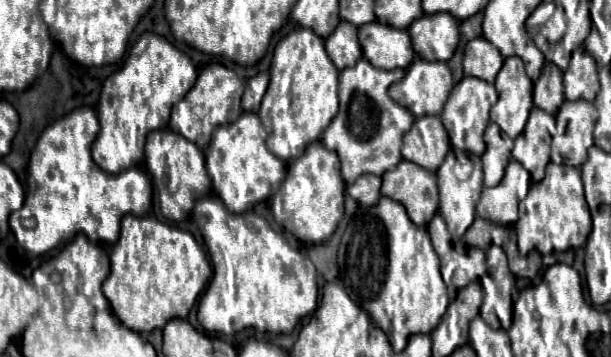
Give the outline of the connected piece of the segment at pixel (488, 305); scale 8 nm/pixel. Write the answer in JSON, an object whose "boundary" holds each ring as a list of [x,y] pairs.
{"boundary":[[[496,291],[484,293],[484,301],[482,301],[480,307],[480,317],[482,317],[490,327],[494,327],[494,329],[500,327],[500,321],[498,321],[498,317],[496,317],[496,313],[494,313],[494,301],[496,301],[496,297],[498,297]]]}

